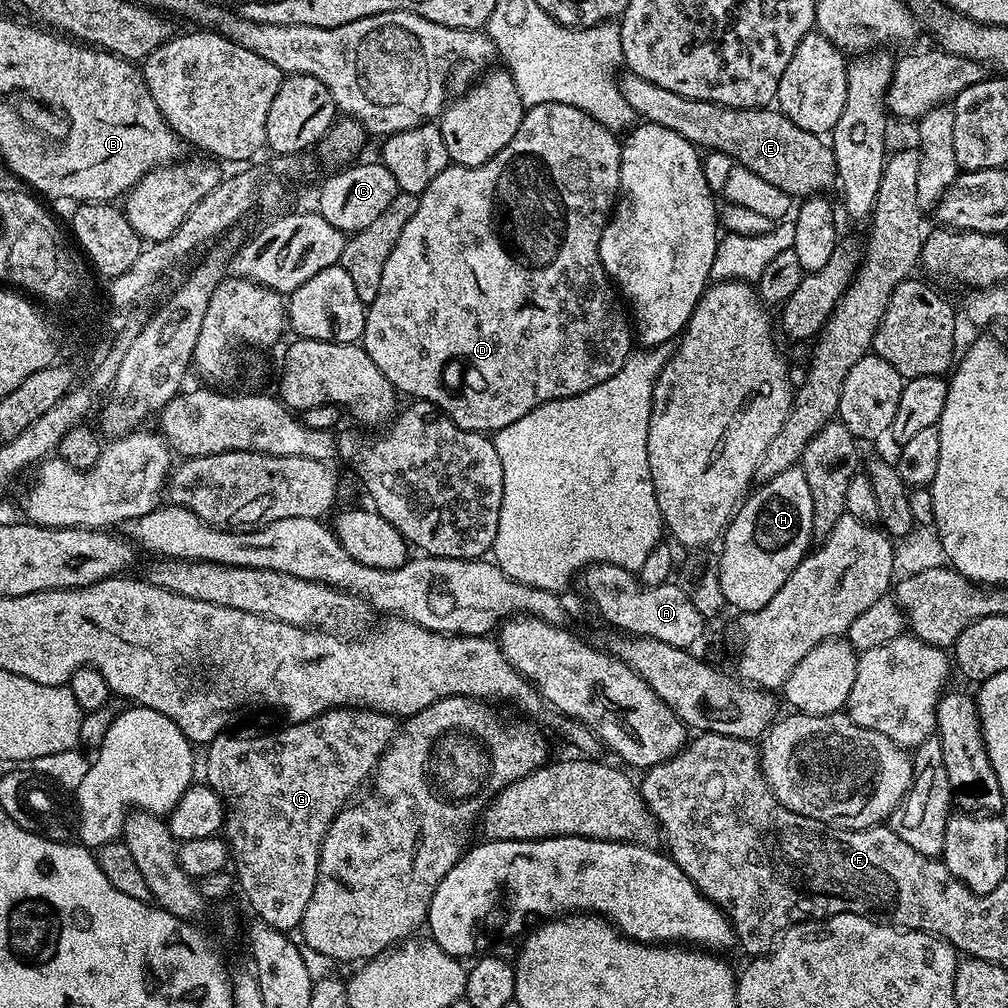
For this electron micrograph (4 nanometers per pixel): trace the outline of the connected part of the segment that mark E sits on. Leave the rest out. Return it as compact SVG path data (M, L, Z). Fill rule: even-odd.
M625 71L623 75L618 80L622 98L630 102L633 113L641 121L674 130L674 134L682 134L682 138L696 145L697 149L717 148L725 152L729 161L753 171L770 182L770 186L778 186L778 190L787 196L807 198L824 194L831 184L837 183L836 155L831 145L812 132L795 126L779 109L768 106L726 108L721 104L687 100L682 94L662 90L662 86L654 86L654 82L646 82L646 78L633 72Z

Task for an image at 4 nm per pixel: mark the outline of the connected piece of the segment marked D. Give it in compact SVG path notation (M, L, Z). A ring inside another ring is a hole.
M546 102L545 104L531 105L525 111L522 118L522 126L518 126L518 134L514 134L514 138L510 138L510 142L506 142L506 146L502 146L502 150L498 150L498 154L494 154L494 158L490 158L482 166L467 168L461 164L452 164L447 166L448 168L442 169L441 172L439 169L433 175L430 186L426 186L426 190L419 195L420 201L418 202L418 210L414 210L414 218L410 218L410 222L406 222L406 227L402 229L398 242L394 242L394 250L390 250L390 258L386 258L386 266L382 270L382 282L378 286L378 298L374 298L374 302L367 305L364 314L363 348L366 354L373 359L374 365L378 366L378 370L391 382L397 393L403 394L405 392L406 395L410 396L408 398L425 400L432 404L433 409L439 410L447 419L468 432L495 434L498 430L510 426L510 422L518 422L518 418L522 418L522 414L530 414L530 410L534 410L539 404L582 394L586 390L606 382L606 378L614 378L614 374L618 374L618 370L622 370L622 366L628 361L628 357L634 351L634 332L630 327L629 313L626 311L617 289L612 281L608 279L606 270L600 261L600 239L618 203L620 194L621 147L622 144L618 139L617 133L611 132L609 128L602 126L594 118L590 118L590 114L586 114L574 106L566 106L558 102Z

